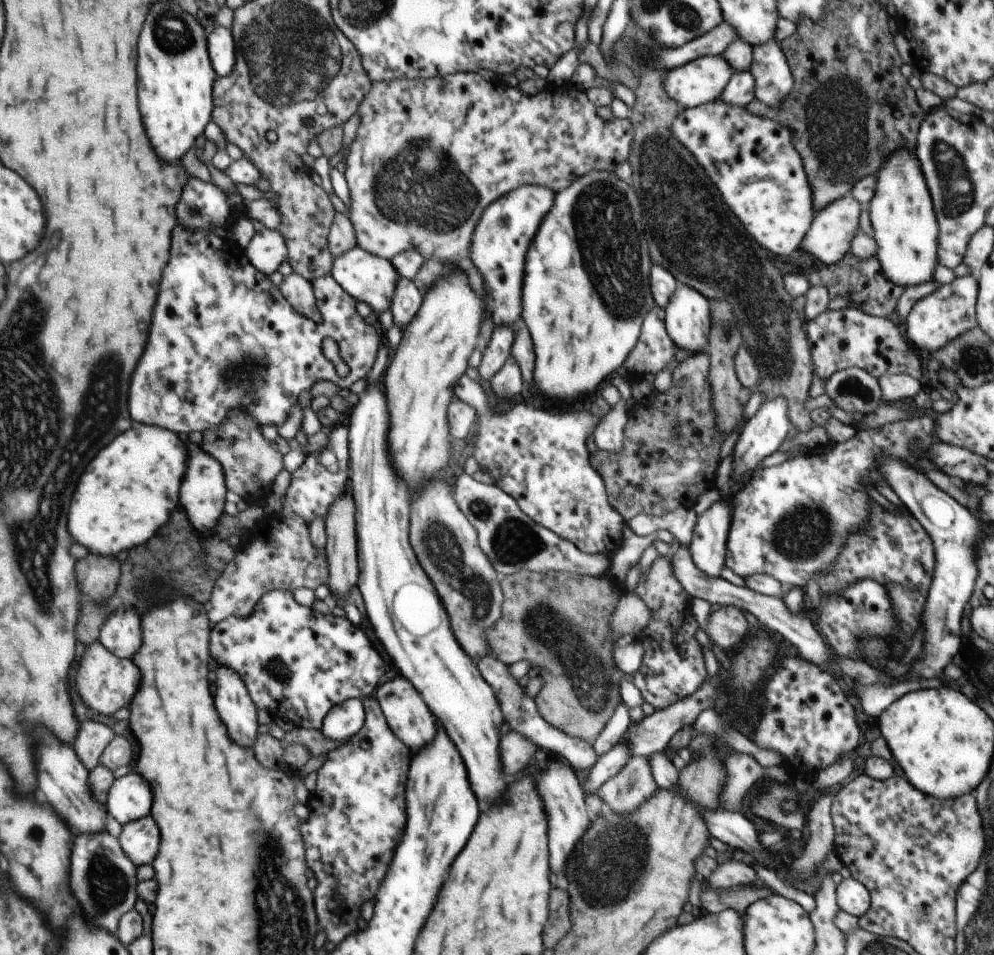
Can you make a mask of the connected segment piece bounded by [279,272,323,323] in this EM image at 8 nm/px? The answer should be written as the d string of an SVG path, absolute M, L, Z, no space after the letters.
M292 272L289 276L284 276L279 290L285 297L288 305L296 308L302 316L310 318L314 323L322 323L321 313L316 308L316 302L312 290L312 284Z

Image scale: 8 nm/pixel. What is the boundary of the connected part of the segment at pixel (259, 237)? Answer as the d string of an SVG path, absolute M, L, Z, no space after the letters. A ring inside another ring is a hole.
M265 228L256 232L244 249L252 264L268 277L288 259L288 248L280 230Z

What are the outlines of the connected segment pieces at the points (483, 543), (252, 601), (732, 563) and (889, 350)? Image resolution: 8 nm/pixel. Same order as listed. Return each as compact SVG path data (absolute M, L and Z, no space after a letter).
M463 473L454 478L452 490L458 509L476 528L480 549L500 577L521 571L562 571L570 575L592 577L600 577L607 573L610 566L608 554L582 553L568 540L534 523L534 520L520 510L516 500L497 485L476 482L474 478Z
M276 513L265 515L263 520L260 520L249 532L251 536L243 546L238 548L235 558L222 572L208 601L210 607L209 618L214 624L221 623L222 620L230 616L241 618L250 616L254 608L260 603L262 596L265 596L268 592L288 591L292 593L294 590L301 588L309 588L314 591L328 580L325 550L318 550L316 546L312 546L309 524L306 524L300 516L298 518L284 518L281 514Z
M927 415L899 420L880 428L857 430L856 434L845 442L816 446L806 454L790 458L778 466L757 469L750 482L744 484L730 500L732 518L728 530L725 567L744 579L754 575L769 575L781 584L790 583L794 588L805 589L808 581L815 575L830 570L832 562L836 562L836 558L840 556L846 538L866 528L870 520L871 497L865 483L876 487L878 483L886 482L882 472L878 470L880 458L900 458L902 462L922 471L909 446L910 442L916 439L920 443L923 456L932 464L932 469L938 469L930 456L930 446L940 442L940 438L934 434L934 428L936 422Z
M851 307L826 310L814 320L806 319L805 331L810 356L814 362L814 376L826 380L834 372L858 367L876 379L887 373L907 373L920 381L922 366L917 356L918 352L907 341L901 328L886 317L868 315Z

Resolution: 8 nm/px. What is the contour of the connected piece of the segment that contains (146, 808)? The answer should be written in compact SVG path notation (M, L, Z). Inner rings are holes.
M131 770L118 778L107 800L110 814L121 824L126 825L150 815L153 808L152 786L140 773Z

